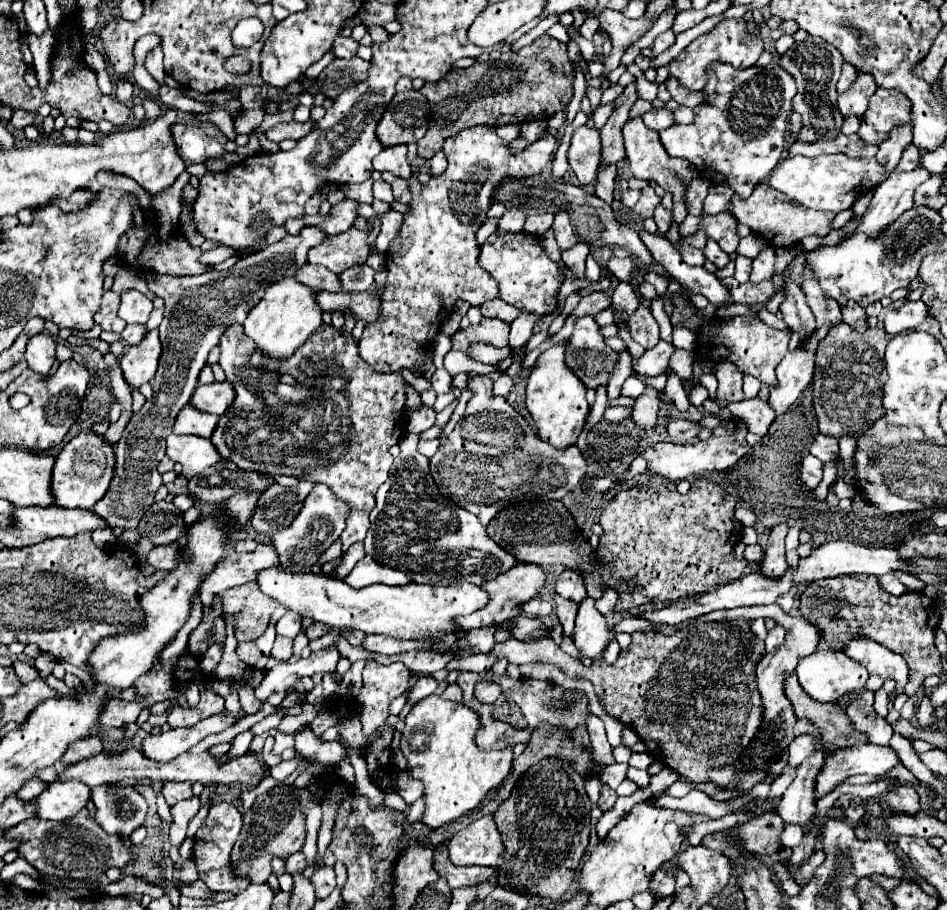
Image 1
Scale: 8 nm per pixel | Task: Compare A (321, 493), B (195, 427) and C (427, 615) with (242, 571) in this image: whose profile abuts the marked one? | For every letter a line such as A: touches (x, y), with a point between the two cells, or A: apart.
A: touches (275, 552)
B: apart
C: touches (264, 568)

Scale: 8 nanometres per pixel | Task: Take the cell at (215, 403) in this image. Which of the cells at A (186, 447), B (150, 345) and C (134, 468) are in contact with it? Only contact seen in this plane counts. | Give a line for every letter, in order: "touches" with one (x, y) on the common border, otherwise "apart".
A: apart
B: apart
C: touches (193, 392)

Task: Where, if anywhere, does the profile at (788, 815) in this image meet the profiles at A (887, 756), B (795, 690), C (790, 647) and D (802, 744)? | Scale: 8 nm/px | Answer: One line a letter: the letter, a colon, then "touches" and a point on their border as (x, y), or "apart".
A: touches (815, 778)
B: touches (814, 724)
C: touches (794, 727)
D: touches (813, 746)

